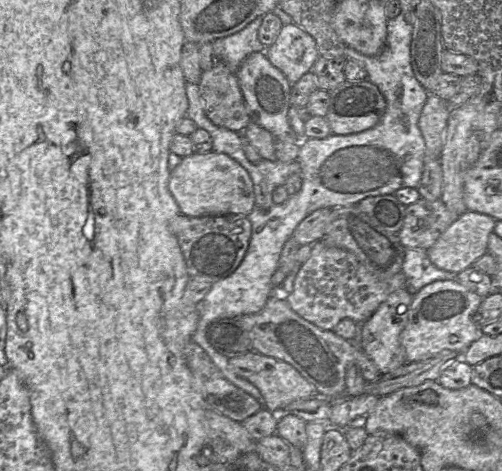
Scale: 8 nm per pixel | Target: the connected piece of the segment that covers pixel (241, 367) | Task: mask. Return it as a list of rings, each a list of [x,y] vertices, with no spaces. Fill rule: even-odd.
[[[250,351],[242,356],[228,359],[232,371],[240,378],[252,383],[262,394],[266,409],[280,415],[287,405],[317,396],[315,387],[310,384],[292,365],[273,357]]]

